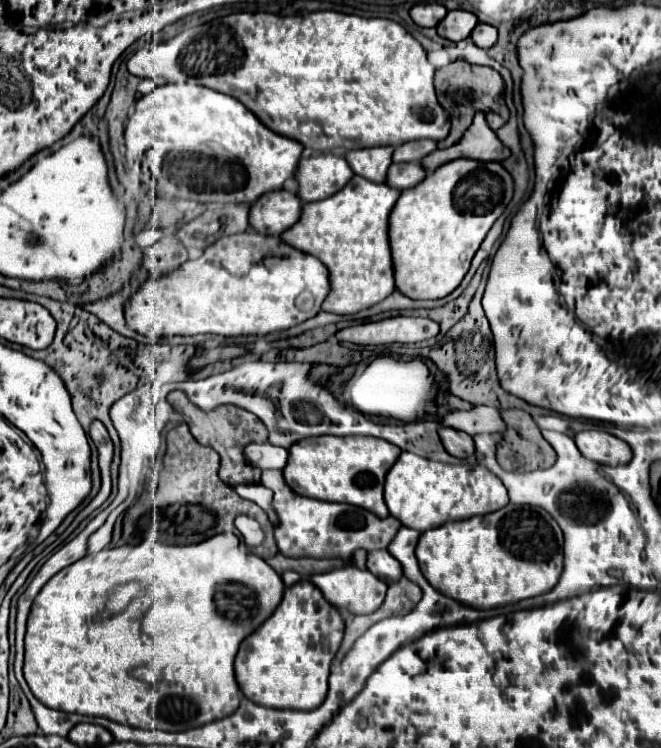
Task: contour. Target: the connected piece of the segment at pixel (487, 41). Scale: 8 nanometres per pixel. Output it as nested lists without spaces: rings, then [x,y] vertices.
[[[479,23],[473,33],[471,33],[471,39],[477,47],[483,47],[483,49],[489,49],[497,43],[497,29],[493,25],[487,25],[487,23]]]

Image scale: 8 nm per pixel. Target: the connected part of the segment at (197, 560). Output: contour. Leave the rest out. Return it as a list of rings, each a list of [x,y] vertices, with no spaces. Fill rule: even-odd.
[[[219,533],[219,535],[215,535],[215,537],[211,537],[211,539],[207,539],[207,541],[201,541],[201,543],[195,543],[195,544],[189,544],[189,545],[172,545],[172,544],[165,544],[165,543],[139,543],[139,544],[137,544],[137,545],[130,545],[130,544],[124,544],[124,545],[121,545],[121,547],[111,547],[111,549],[103,549],[103,551],[99,551],[99,553],[91,553],[91,555],[85,555],[85,557],[83,557],[83,559],[79,559],[79,561],[77,561],[77,563],[75,563],[75,565],[69,565],[69,567],[65,567],[65,569],[63,569],[63,571],[59,571],[59,573],[57,573],[57,575],[53,575],[53,577],[51,577],[51,581],[47,581],[47,585],[45,585],[45,587],[43,587],[43,589],[41,589],[41,593],[39,593],[39,595],[37,595],[37,597],[35,597],[35,603],[33,603],[33,607],[31,607],[31,615],[29,615],[29,621],[27,621],[27,635],[25,635],[25,667],[23,667],[23,673],[25,673],[25,681],[27,681],[27,683],[29,683],[29,687],[31,687],[31,691],[33,691],[33,695],[35,695],[35,697],[37,697],[37,699],[39,699],[39,701],[43,701],[43,703],[45,703],[45,705],[47,705],[47,707],[51,707],[51,709],[57,709],[57,711],[65,711],[65,713],[81,713],[81,715],[93,715],[93,717],[107,717],[107,719],[111,719],[111,721],[117,721],[117,723],[123,723],[123,725],[129,725],[129,727],[139,727],[139,729],[161,729],[161,731],[187,731],[187,729],[191,729],[191,727],[201,727],[201,725],[205,725],[205,723],[211,723],[211,721],[215,721],[215,719],[223,719],[223,717],[227,717],[227,715],[231,715],[231,713],[233,713],[233,711],[235,711],[235,709],[237,709],[237,707],[239,707],[239,701],[241,701],[241,699],[239,699],[239,687],[237,687],[237,681],[235,681],[235,675],[233,675],[233,659],[235,659],[235,653],[237,653],[237,649],[239,649],[239,645],[241,645],[241,641],[243,641],[243,639],[245,639],[245,637],[247,637],[247,635],[251,635],[251,633],[253,633],[253,631],[255,631],[255,629],[257,629],[257,627],[259,627],[259,625],[261,625],[261,623],[263,623],[263,621],[265,621],[265,619],[267,619],[267,617],[269,617],[269,615],[271,615],[271,613],[273,613],[273,611],[275,611],[275,607],[277,607],[277,605],[279,605],[279,603],[281,603],[281,599],[283,599],[283,591],[285,591],[285,585],[283,585],[283,581],[281,581],[281,577],[279,577],[279,575],[277,575],[277,573],[275,573],[275,569],[271,569],[271,567],[269,567],[269,565],[267,565],[267,563],[265,563],[265,561],[263,561],[263,559],[261,559],[261,557],[257,557],[257,555],[255,555],[255,553],[251,553],[251,551],[249,551],[249,549],[247,549],[247,547],[245,547],[245,545],[241,545],[241,541],[239,541],[239,539],[237,539],[237,535],[233,535],[233,533]],[[105,603],[107,603],[107,613],[117,613],[117,611],[121,611],[121,609],[123,609],[123,607],[125,607],[125,605],[127,605],[127,603],[129,603],[129,605],[127,605],[127,607],[125,607],[125,609],[123,609],[123,613],[119,613],[119,615],[115,615],[115,617],[105,617],[105,619],[101,619],[101,615],[103,615],[103,611],[105,611]],[[163,623],[167,623],[167,631],[163,631],[163,643],[153,643],[153,641],[155,641],[155,631],[159,631],[159,627],[163,627]]]

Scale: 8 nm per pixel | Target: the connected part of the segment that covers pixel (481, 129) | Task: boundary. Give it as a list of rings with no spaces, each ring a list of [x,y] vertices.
[[[477,113],[473,119],[473,125],[465,131],[459,143],[455,143],[449,149],[435,149],[431,155],[427,155],[421,165],[433,173],[437,167],[443,163],[449,163],[459,157],[469,157],[469,159],[479,159],[479,161],[505,161],[511,155],[503,143],[499,143],[499,137],[495,131],[491,131],[487,119]]]

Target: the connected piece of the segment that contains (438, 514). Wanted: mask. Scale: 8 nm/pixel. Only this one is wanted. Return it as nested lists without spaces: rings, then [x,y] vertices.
[[[403,451],[387,473],[385,503],[389,507],[389,513],[399,519],[401,525],[423,533],[447,521],[493,513],[505,507],[509,503],[509,497],[505,485],[479,463],[449,465]]]

